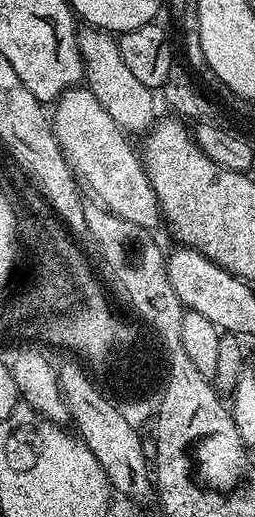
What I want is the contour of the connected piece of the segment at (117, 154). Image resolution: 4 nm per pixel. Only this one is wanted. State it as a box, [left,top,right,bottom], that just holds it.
[51,84,162,231]

